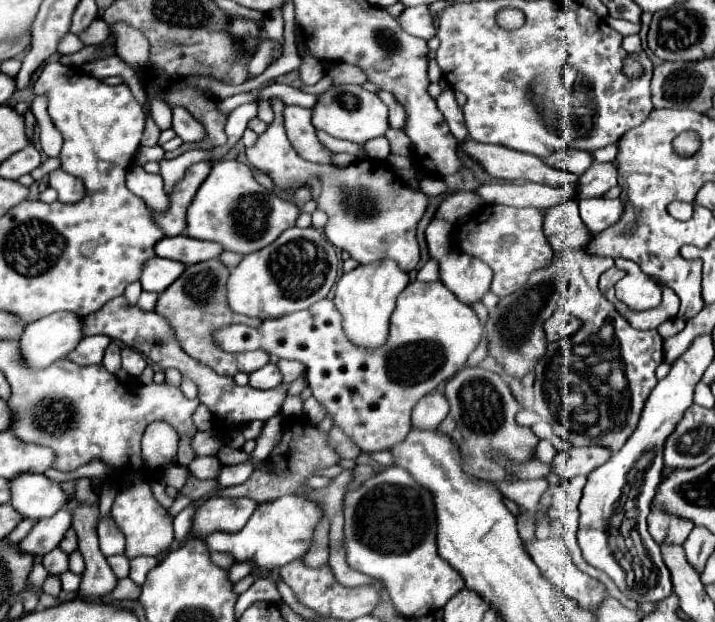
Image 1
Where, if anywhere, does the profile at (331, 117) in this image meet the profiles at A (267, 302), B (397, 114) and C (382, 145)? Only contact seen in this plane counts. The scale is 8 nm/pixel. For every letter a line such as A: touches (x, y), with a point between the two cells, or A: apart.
A: apart
B: touches (386, 107)
C: touches (372, 139)

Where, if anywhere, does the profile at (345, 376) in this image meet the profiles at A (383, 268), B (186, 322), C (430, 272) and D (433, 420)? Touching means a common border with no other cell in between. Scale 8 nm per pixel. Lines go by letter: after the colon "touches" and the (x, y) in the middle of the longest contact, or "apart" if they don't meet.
A: touches (388, 324)
B: touches (238, 351)
C: touches (427, 281)
D: touches (416, 403)

